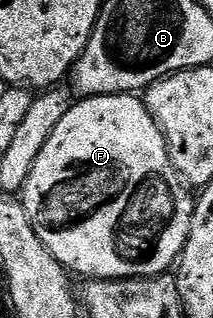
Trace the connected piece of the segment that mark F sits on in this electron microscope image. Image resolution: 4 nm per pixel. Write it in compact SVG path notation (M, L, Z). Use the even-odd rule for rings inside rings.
M138 94L130 95L93 95L72 102L69 113L61 117L57 129L45 141L33 169L29 173L29 181L21 192L21 202L31 222L31 227L41 237L41 241L53 253L59 264L68 272L84 275L84 280L92 279L148 279L150 275L166 275L176 266L183 254L183 246L191 232L191 218L195 212L195 199L179 170L173 165L171 155L167 151L167 136L163 128L151 114L146 102Z

